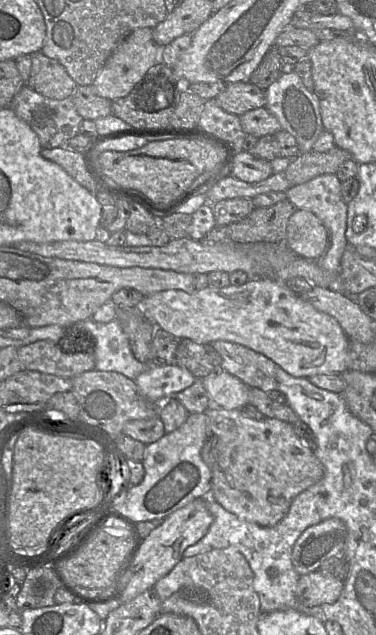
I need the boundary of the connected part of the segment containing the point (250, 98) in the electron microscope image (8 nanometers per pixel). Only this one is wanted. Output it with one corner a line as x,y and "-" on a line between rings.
250,82
226,83
225,89
215,98
226,112
239,117
249,110
266,105
266,92

